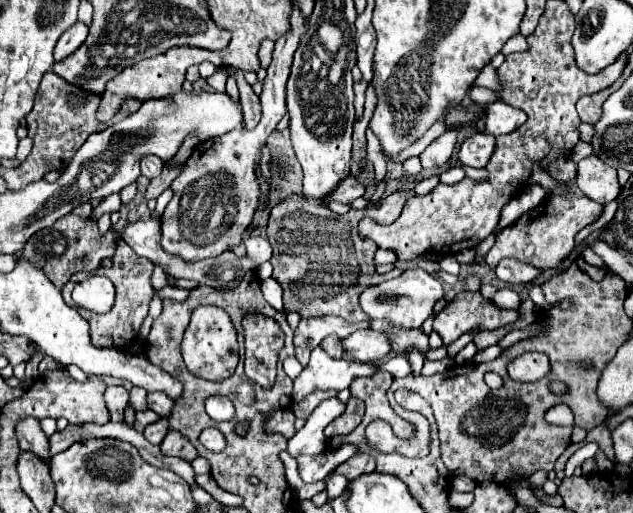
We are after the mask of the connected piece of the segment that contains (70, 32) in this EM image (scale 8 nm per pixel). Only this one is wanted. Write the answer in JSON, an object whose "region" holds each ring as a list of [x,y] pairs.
{"region":[[[76,22],[74,26],[70,26],[70,28],[60,36],[60,40],[58,40],[58,44],[56,44],[54,60],[60,62],[60,60],[64,60],[66,56],[70,56],[74,50],[78,50],[78,48],[84,44],[86,36],[88,36],[88,26],[86,26],[84,22]]]}

